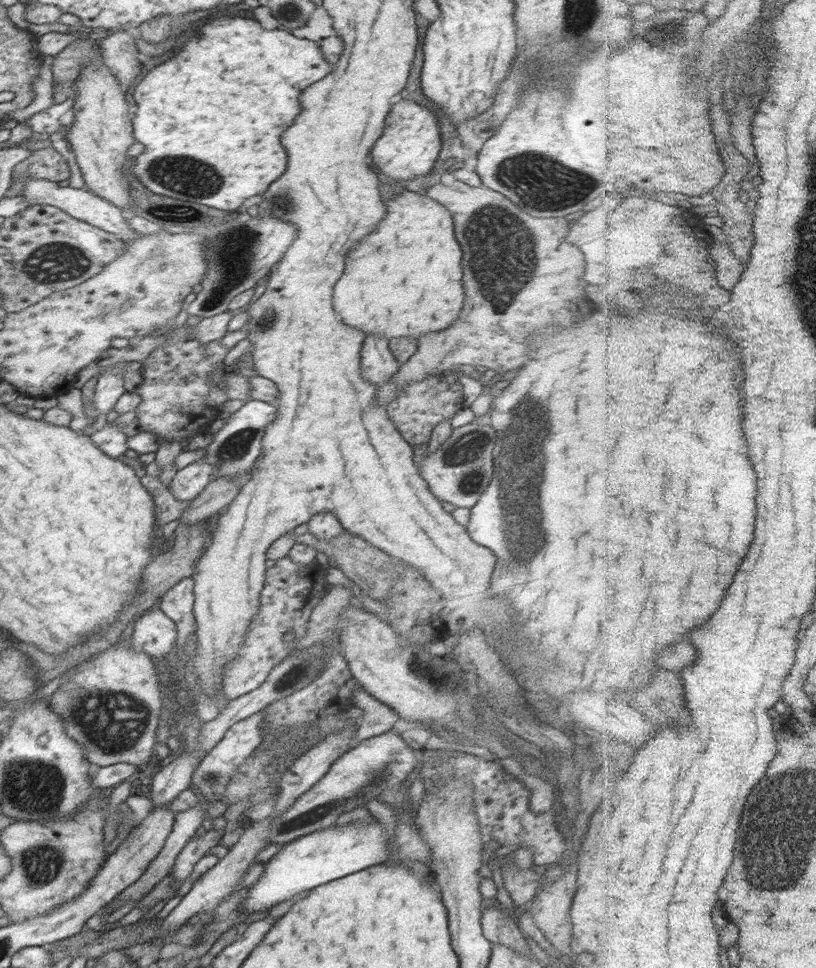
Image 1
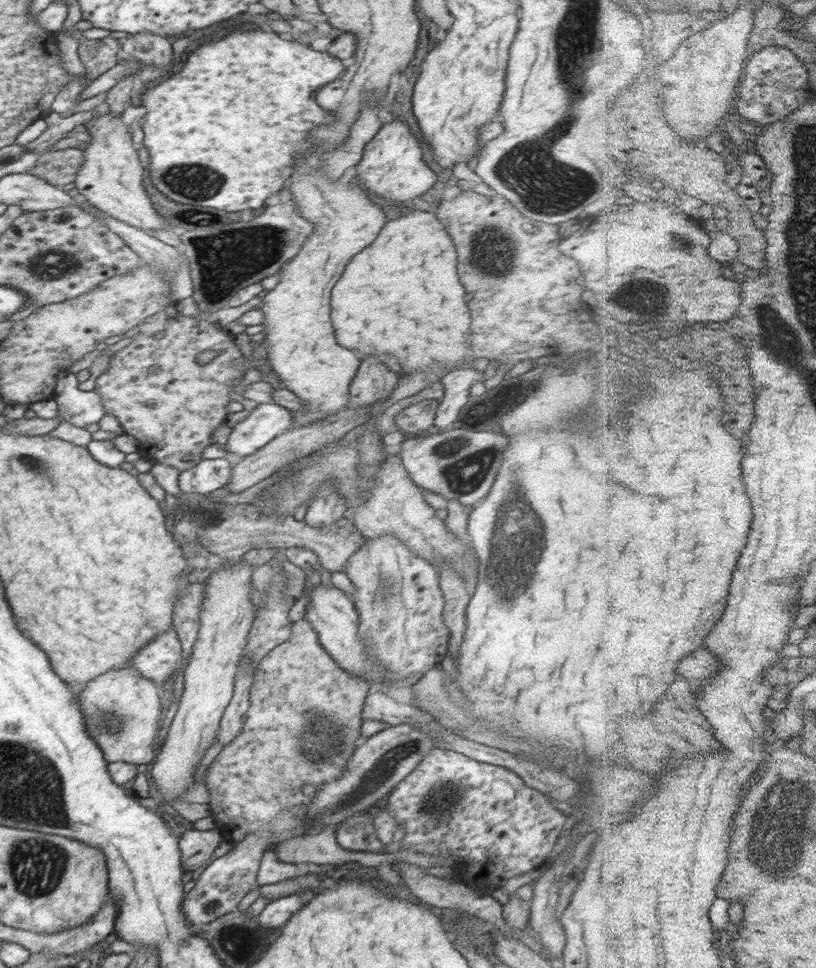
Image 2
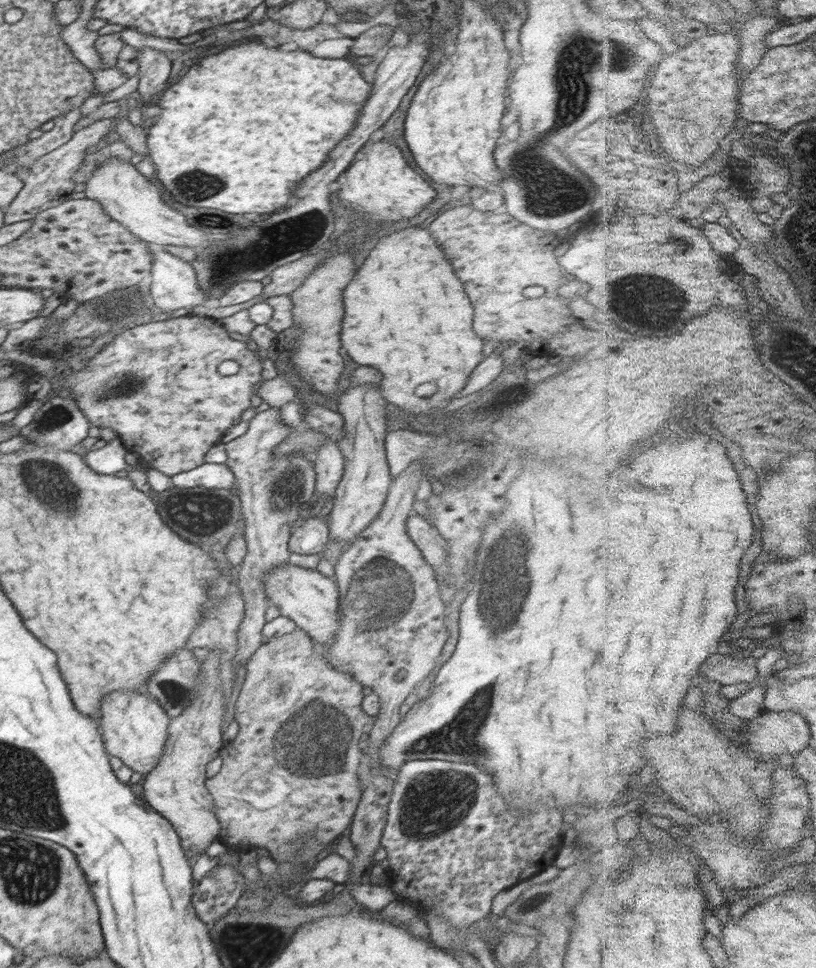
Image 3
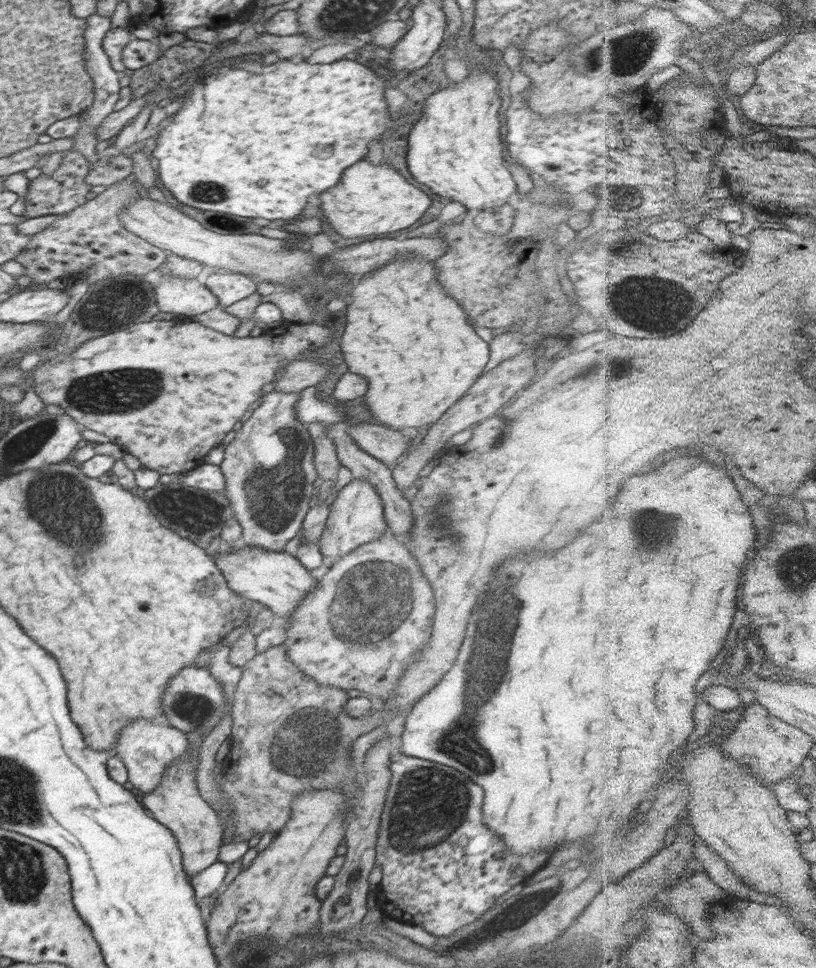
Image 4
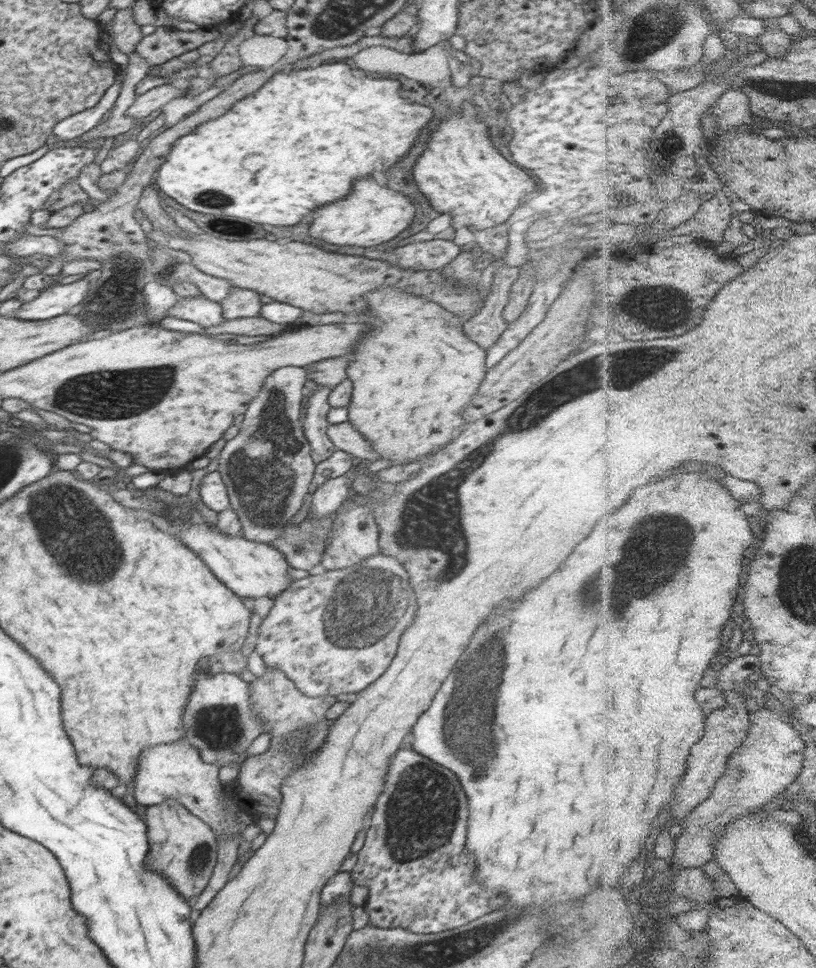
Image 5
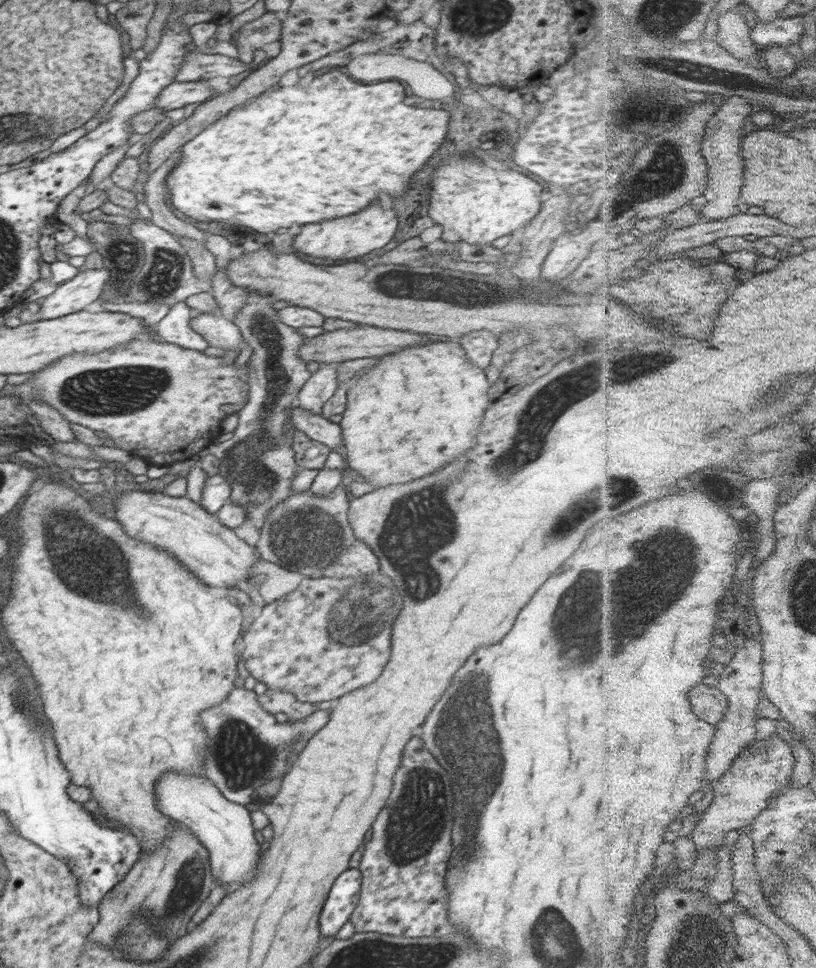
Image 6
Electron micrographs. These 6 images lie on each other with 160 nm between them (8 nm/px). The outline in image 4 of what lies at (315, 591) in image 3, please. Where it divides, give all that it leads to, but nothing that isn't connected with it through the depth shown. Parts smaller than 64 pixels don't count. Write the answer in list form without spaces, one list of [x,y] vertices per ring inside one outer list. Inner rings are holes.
[[[243,545],[240,549],[222,549],[213,559],[235,593],[244,599],[265,605],[281,622],[288,621],[295,608],[303,602],[303,598],[309,595],[310,591],[316,590],[317,580],[295,556],[284,550],[274,552]]]

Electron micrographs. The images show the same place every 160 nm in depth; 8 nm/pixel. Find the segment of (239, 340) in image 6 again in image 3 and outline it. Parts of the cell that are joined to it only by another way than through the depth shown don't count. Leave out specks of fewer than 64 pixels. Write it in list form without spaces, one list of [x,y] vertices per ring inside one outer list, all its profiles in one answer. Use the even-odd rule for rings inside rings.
[[[147,243],[147,245],[151,252],[154,252],[156,258],[154,261],[155,270],[152,271],[154,278],[150,289],[154,306],[162,308],[159,311],[163,311],[204,305],[208,299],[207,294],[199,287],[194,267],[179,257],[163,252],[159,246],[154,246],[151,243]]]

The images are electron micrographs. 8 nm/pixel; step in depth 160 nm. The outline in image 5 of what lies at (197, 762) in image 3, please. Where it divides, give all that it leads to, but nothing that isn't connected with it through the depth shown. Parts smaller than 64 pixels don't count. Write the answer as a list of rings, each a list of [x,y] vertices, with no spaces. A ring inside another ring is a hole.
[[[174,799],[148,806],[144,818],[151,846],[150,856],[145,859],[147,868],[161,872],[180,896],[193,904],[206,889],[213,875],[219,849],[217,837],[203,820],[194,816],[180,803],[176,803]]]

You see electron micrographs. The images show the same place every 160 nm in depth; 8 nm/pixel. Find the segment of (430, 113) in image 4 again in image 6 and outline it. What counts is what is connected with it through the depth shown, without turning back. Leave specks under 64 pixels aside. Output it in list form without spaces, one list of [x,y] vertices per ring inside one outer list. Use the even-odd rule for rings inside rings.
[[[478,153],[477,159],[466,159],[460,154],[434,172],[428,216],[443,230],[442,240],[492,244],[496,238],[524,228],[538,214],[542,186],[521,172],[504,170],[503,165],[484,161]]]

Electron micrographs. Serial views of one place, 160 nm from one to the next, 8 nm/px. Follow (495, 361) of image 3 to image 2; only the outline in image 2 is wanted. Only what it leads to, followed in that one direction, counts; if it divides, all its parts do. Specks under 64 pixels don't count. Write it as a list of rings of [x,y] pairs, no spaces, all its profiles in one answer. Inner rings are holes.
[[[473,368],[456,369],[444,374],[445,396],[438,405],[434,425],[443,431],[450,430],[464,404],[470,401],[470,387],[485,380],[484,372]]]

